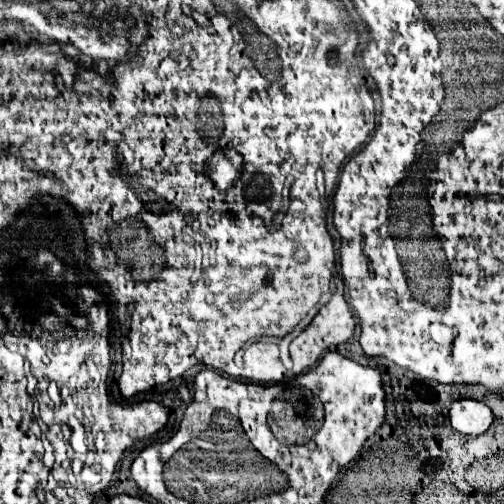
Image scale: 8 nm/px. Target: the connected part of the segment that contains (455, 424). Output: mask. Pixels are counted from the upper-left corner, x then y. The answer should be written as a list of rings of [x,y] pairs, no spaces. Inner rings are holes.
[[[458,399],[450,407],[450,425],[464,435],[482,435],[488,431],[492,421],[492,411],[480,401]]]

